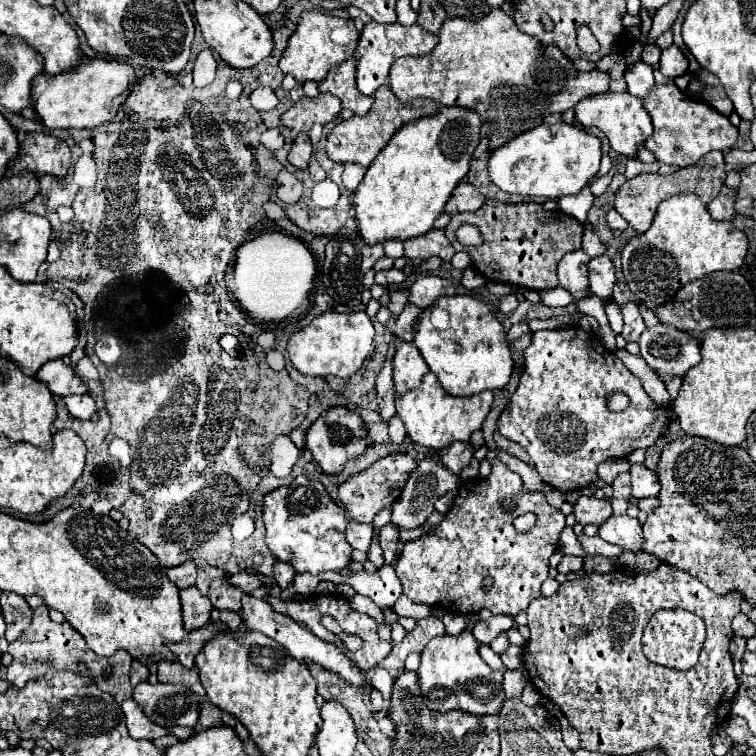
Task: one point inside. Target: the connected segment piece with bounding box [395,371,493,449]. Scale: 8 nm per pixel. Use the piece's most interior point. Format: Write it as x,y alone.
433,418

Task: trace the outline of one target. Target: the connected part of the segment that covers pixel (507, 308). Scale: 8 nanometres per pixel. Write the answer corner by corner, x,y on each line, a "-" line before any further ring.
509,294
500,298
498,309
504,314
509,314
517,308
517,305
519,305
517,296
515,294

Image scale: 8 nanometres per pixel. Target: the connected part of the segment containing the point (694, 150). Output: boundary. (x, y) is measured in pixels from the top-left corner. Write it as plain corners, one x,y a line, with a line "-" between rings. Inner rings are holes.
655,85
643,99
643,107
651,115
655,133
647,139
647,149
661,161
673,167
689,167
711,151
732,148
737,141
737,127
715,111
709,103
697,101
683,93
677,85
-
681,131
681,137
677,137

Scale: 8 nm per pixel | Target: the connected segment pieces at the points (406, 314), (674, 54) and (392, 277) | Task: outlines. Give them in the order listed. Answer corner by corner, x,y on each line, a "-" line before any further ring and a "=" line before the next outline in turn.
407,303
403,313
397,317
395,325
393,325
393,335
399,337
401,341
413,341
413,335
415,335
415,319
421,315
423,309
=
671,45
669,49
665,49
661,53
661,73
665,77
669,77
669,79
681,77
687,73
687,69
689,69
689,61
677,45
=
397,269
379,271
375,275
375,283
379,283
379,285
399,285
403,281
405,281
405,275
403,275
403,271
397,271

